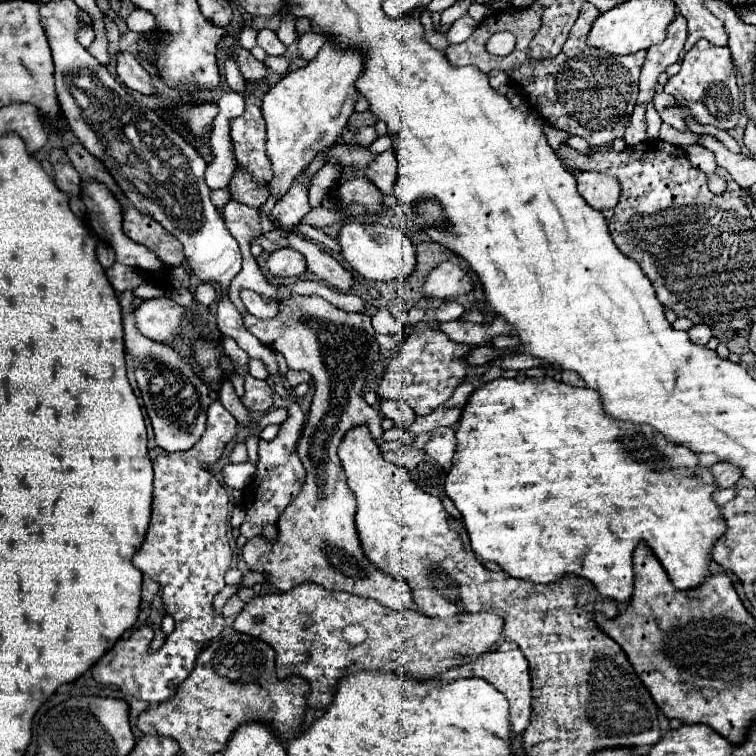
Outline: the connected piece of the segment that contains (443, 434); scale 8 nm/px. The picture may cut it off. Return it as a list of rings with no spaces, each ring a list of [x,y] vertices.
[[[438,427],[438,429],[434,429],[432,437],[424,445],[424,451],[428,455],[432,455],[432,459],[436,459],[446,471],[452,465],[454,449],[456,449],[456,437],[454,437],[454,429],[452,427]]]

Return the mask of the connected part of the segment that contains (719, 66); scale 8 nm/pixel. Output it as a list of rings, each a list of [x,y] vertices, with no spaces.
[[[698,39],[696,45],[684,55],[678,75],[668,77],[664,91],[674,95],[676,101],[688,105],[698,123],[710,123],[720,129],[732,129],[740,117],[740,89],[736,85],[736,71],[728,47],[716,47],[706,39]]]

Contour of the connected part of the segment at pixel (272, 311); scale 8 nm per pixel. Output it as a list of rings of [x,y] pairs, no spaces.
[[[246,289],[240,291],[240,297],[242,297],[242,303],[246,305],[248,313],[258,319],[274,319],[280,313],[276,299],[270,299],[270,297],[264,297],[254,291],[246,291]]]

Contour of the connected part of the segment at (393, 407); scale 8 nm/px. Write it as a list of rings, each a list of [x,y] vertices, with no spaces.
[[[382,399],[380,401],[380,411],[382,411],[384,417],[390,417],[402,429],[408,429],[412,425],[412,419],[416,417],[416,413],[412,411],[412,407],[408,407],[404,401]]]

